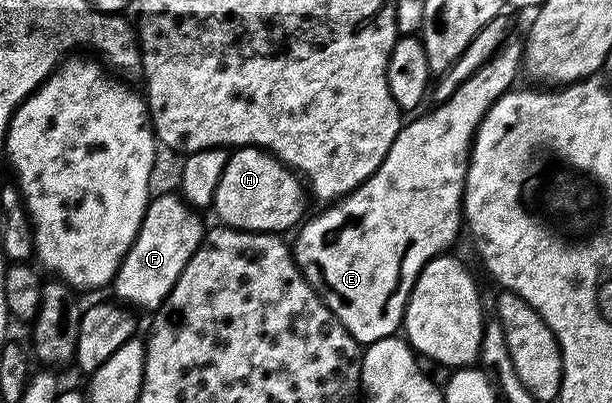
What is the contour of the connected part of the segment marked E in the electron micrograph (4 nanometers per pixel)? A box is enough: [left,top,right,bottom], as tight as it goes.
[292,42,524,345]

